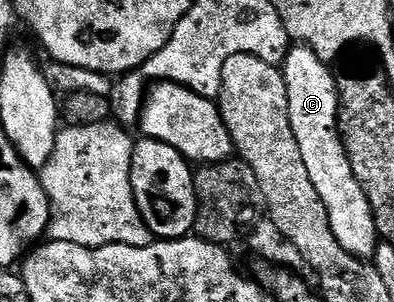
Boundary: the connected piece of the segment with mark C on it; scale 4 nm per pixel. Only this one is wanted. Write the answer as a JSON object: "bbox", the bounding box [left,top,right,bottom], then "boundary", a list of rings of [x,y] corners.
{"bbox":[281,46,377,258],"boundary":[[[295,46],[288,51],[281,71],[289,98],[289,122],[293,126],[293,138],[297,138],[297,146],[301,146],[301,158],[305,158],[305,170],[309,170],[313,190],[317,190],[321,202],[325,202],[333,238],[337,238],[349,254],[371,258],[377,247],[375,219],[369,198],[365,198],[365,190],[361,190],[361,182],[357,182],[353,174],[353,166],[339,134],[337,76],[327,68],[330,68],[328,61],[317,58],[311,48]]]}

